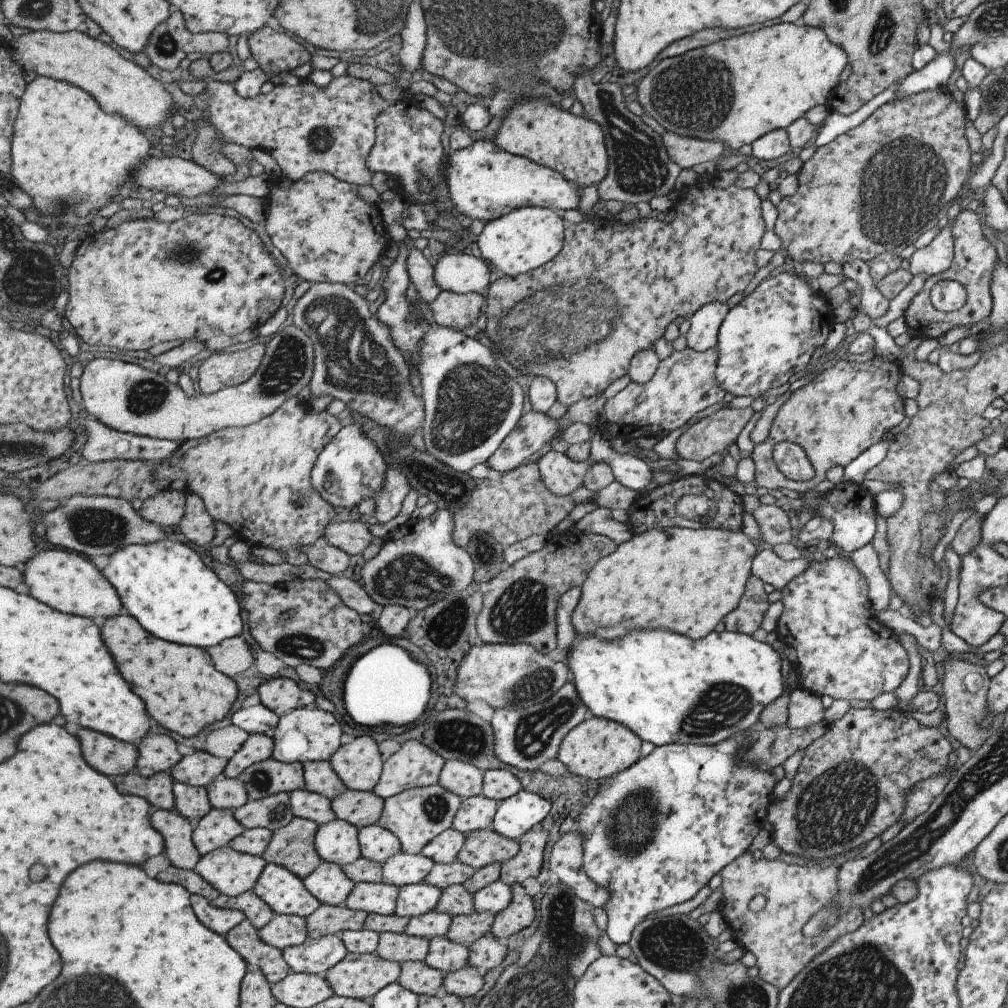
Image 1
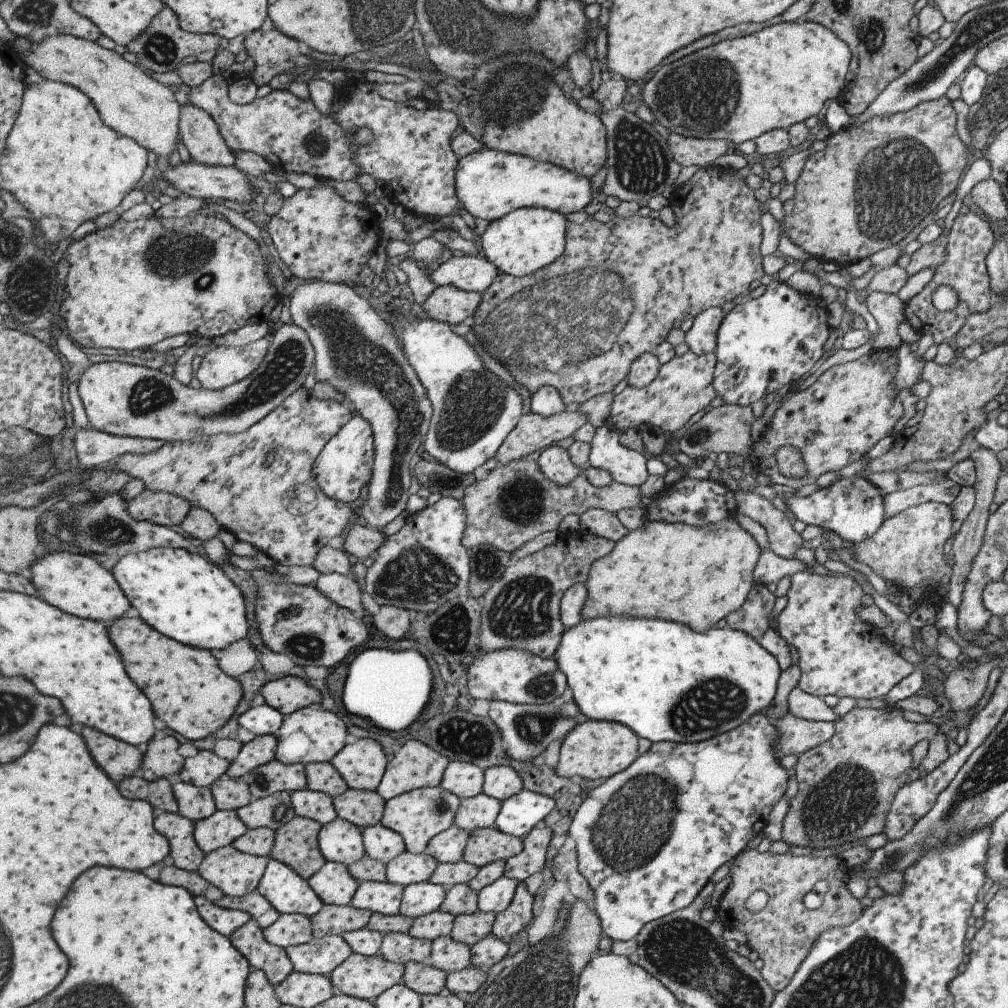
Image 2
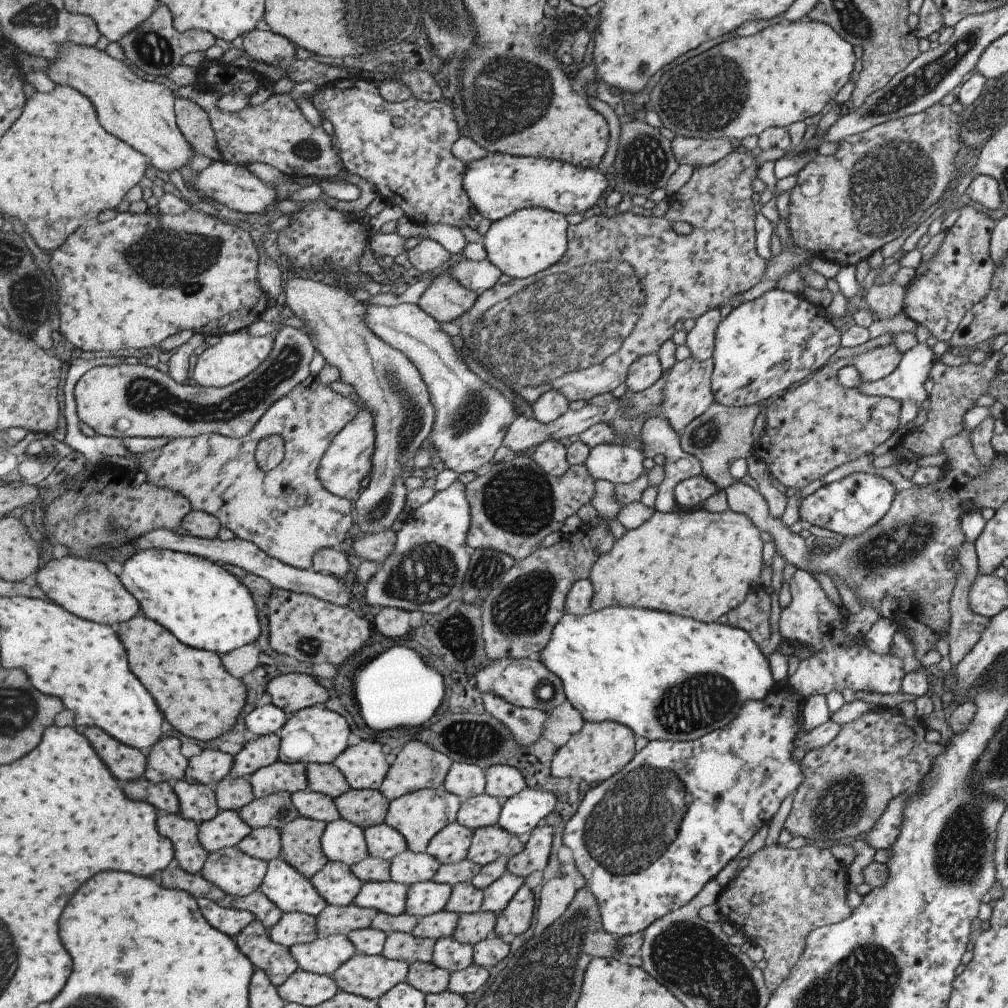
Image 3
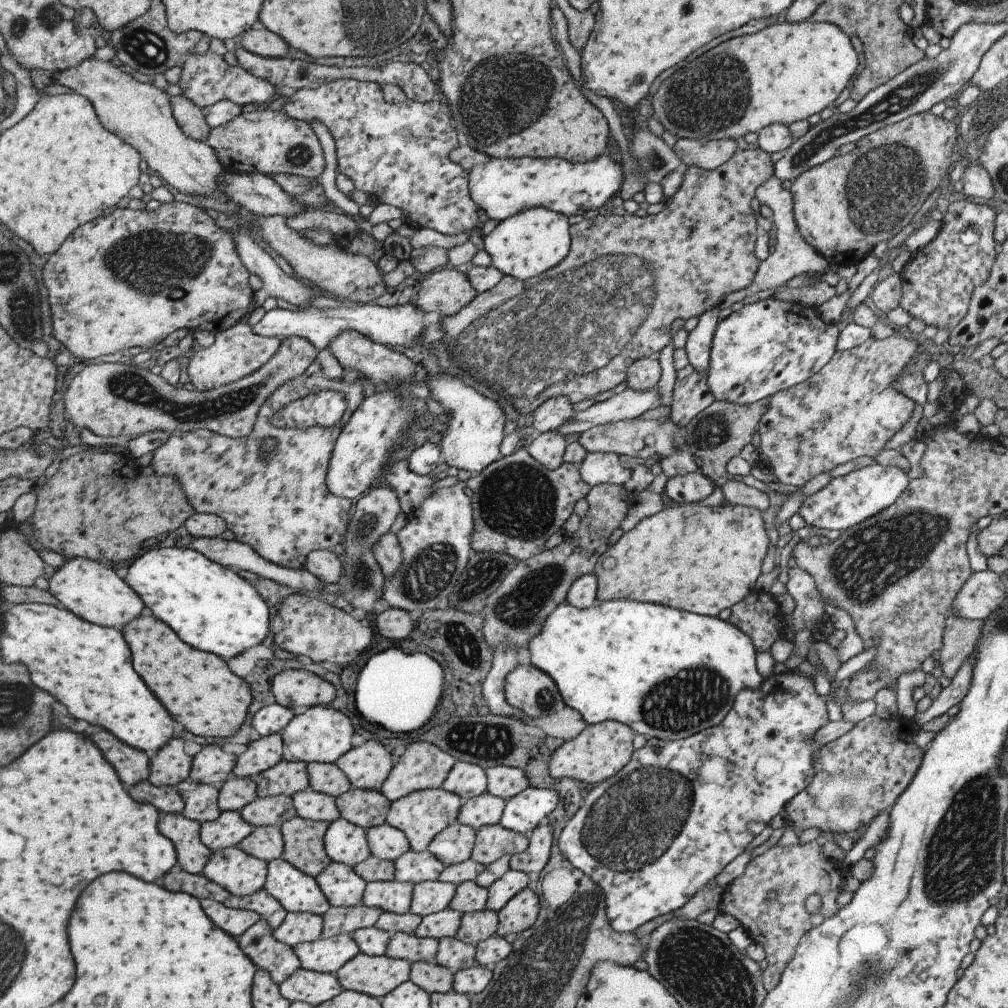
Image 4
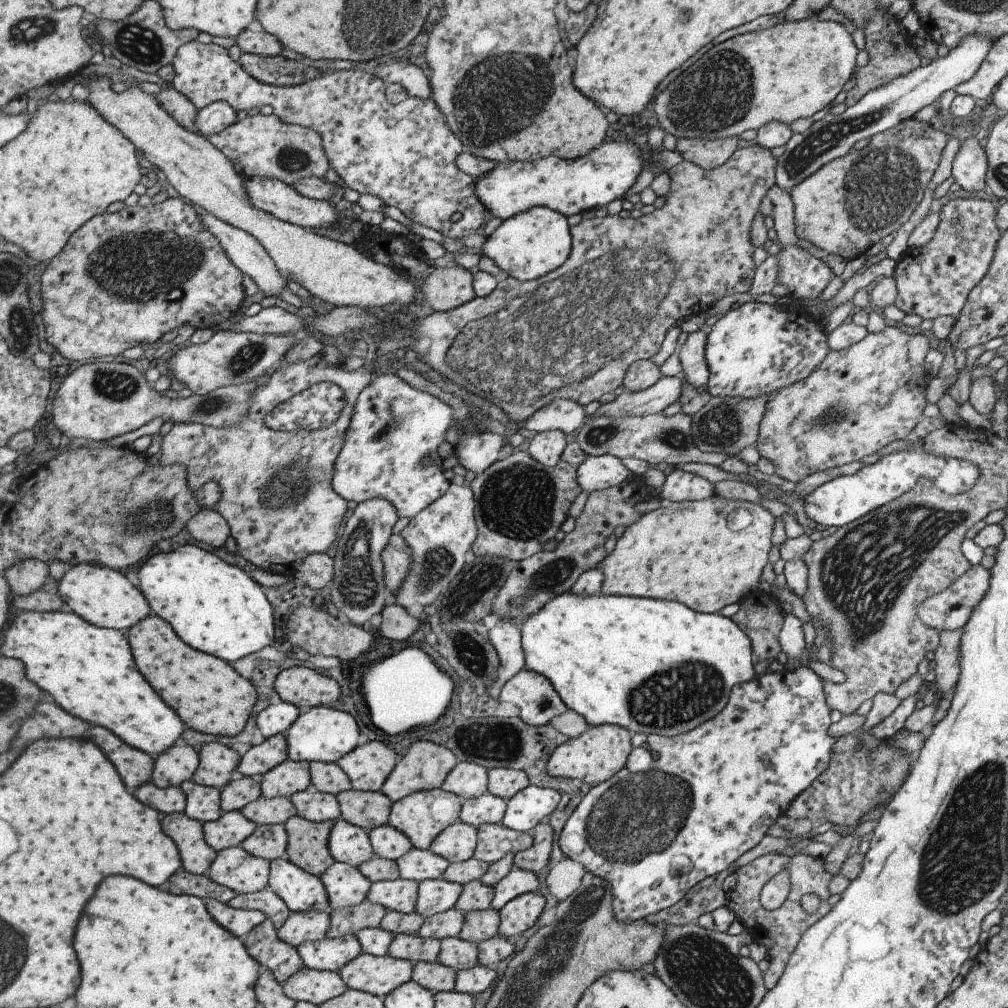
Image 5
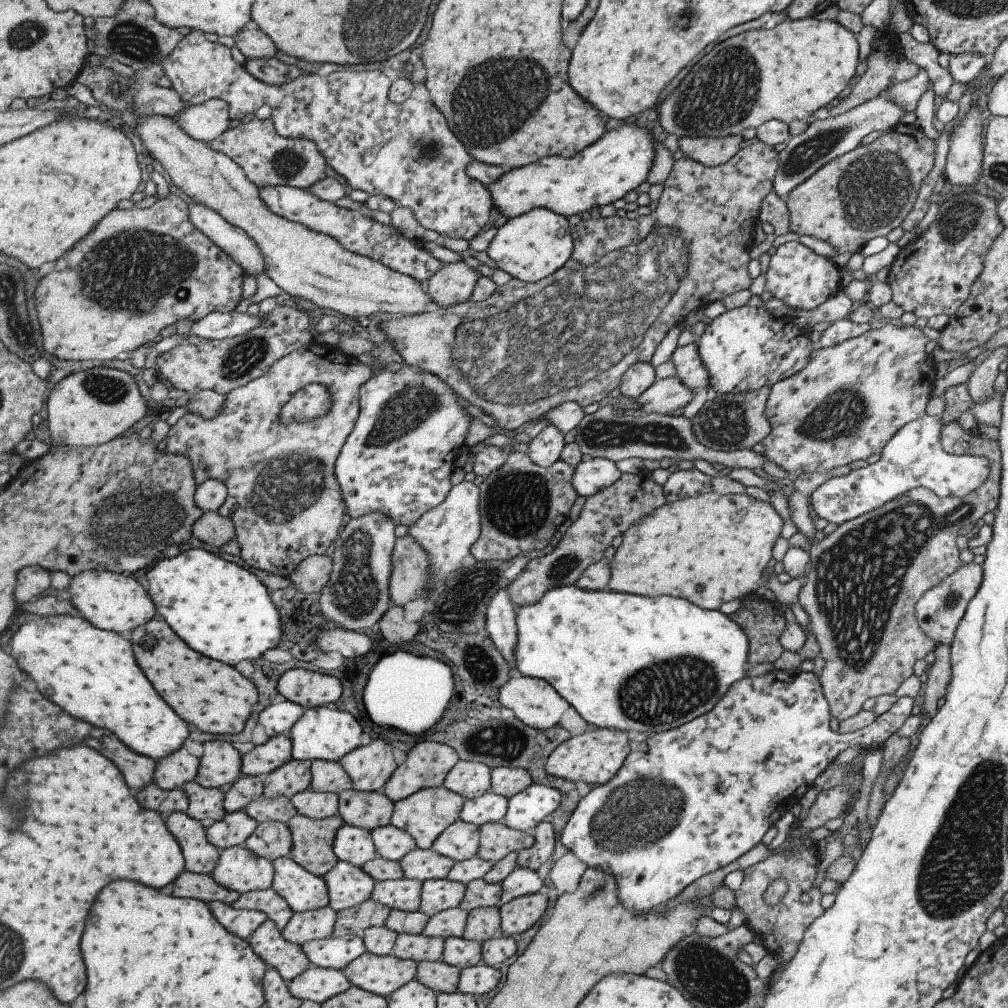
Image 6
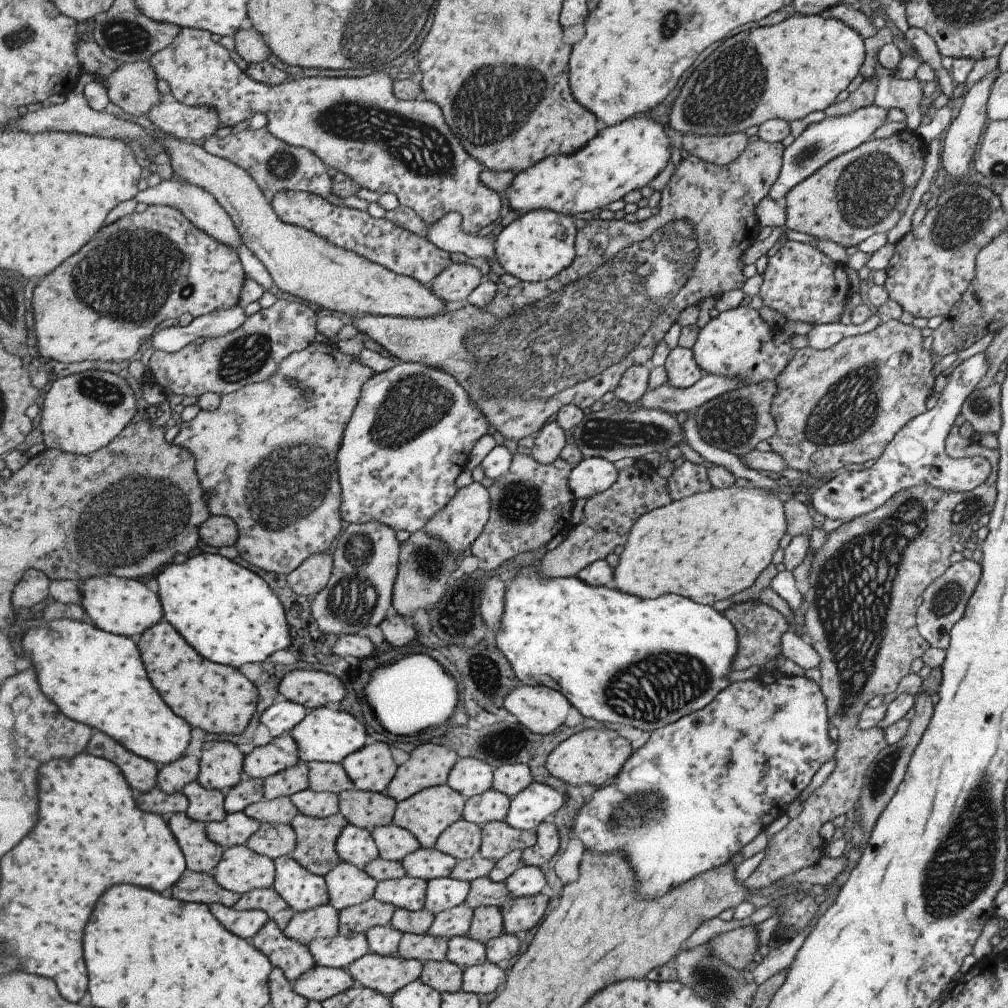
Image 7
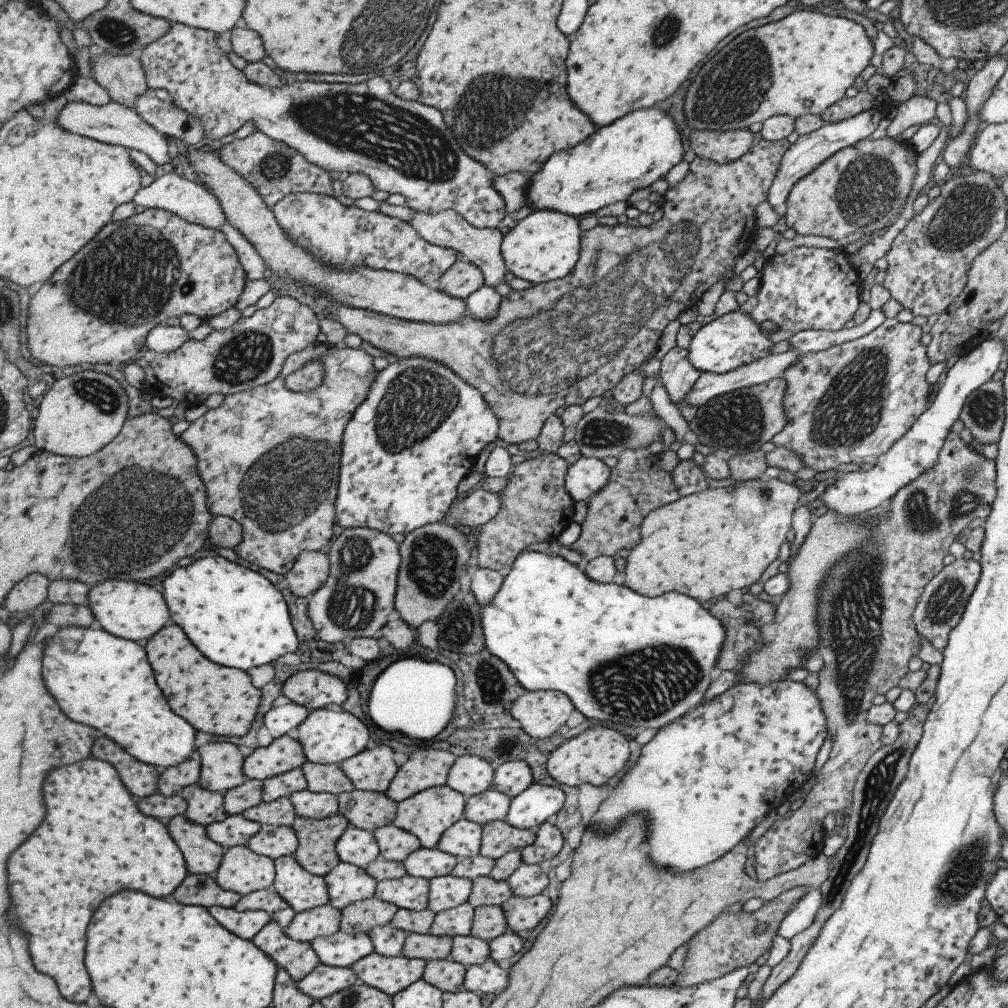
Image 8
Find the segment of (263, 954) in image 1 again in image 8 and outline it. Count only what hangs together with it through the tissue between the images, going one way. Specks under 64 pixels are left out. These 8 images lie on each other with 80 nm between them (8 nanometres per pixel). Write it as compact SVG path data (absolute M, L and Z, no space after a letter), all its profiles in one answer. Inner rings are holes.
M275 920L252 941L270 955L281 969L287 970L295 983L302 981L322 962L312 943L291 938Z

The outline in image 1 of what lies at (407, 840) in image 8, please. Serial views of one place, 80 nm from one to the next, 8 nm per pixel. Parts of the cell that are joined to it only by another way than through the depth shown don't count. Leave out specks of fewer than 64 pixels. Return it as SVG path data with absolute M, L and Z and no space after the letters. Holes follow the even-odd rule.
M379 823L360 829L359 842L362 856L380 863L403 852L398 835Z

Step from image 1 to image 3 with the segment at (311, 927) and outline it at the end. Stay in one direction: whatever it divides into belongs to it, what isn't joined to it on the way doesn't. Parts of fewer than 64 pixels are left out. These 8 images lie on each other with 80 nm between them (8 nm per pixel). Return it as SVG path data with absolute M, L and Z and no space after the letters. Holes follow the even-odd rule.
M355 903L346 907L328 904L317 916L318 936L347 935L357 929L369 928L377 913L374 908L360 907Z

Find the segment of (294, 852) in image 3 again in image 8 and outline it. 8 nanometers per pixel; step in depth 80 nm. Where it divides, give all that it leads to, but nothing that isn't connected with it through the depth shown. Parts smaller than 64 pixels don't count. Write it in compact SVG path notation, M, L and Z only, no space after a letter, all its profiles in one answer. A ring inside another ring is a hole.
M340 812L324 819L298 816L292 824L300 840L294 857L314 875L326 877L342 861L337 844L350 825Z

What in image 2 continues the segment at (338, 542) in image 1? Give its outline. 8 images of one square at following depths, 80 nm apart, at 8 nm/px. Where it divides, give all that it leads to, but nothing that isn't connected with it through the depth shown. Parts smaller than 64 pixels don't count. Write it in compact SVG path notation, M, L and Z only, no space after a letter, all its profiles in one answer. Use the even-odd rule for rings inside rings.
M355 523L350 531L343 535L346 536L342 544L343 550L358 561L371 556L374 550L378 552L381 544L387 539L377 528L359 523Z

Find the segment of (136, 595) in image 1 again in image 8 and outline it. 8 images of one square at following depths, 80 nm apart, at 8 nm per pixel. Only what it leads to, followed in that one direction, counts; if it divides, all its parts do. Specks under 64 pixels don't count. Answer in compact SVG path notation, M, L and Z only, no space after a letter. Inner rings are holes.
M216 554L175 569L163 580L162 587L171 622L182 626L195 646L213 662L249 670L279 662L277 658L299 648L287 602L261 572Z

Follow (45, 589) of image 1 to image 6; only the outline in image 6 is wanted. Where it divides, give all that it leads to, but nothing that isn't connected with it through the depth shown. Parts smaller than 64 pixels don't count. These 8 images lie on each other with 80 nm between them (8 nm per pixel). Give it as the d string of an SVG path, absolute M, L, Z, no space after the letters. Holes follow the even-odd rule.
M87 570L86 573L76 574L70 580L67 593L82 616L96 627L123 635L129 635L140 626L153 621L158 614L158 608L148 590L130 575L115 574L115 571Z

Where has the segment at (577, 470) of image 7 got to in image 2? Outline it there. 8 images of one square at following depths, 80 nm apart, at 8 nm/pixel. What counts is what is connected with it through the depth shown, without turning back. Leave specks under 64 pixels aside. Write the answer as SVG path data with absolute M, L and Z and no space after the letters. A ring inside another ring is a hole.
M605 424L596 427L588 442L588 461L591 467L607 471L613 481L630 487L638 487L647 480L645 458L617 442L617 432Z

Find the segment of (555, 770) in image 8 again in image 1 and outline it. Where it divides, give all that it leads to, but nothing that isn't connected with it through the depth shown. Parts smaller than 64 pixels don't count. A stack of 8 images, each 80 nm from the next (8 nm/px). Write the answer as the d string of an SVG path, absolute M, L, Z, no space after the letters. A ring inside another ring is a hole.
M588 715L563 737L559 743L556 758L571 774L601 780L635 764L640 759L640 744L640 738L626 726L606 718Z

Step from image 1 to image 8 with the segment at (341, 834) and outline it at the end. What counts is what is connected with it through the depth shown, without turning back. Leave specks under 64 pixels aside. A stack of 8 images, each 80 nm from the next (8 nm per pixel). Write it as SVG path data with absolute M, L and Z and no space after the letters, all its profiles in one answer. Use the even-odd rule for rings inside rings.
M350 825L338 840L338 853L343 862L366 869L381 856L378 840L370 830Z

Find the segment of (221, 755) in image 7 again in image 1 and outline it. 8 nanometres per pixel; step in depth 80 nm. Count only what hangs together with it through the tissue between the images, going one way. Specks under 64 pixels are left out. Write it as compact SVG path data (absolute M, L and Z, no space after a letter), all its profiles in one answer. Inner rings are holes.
M205 750L185 755L169 772L175 781L194 787L206 787L227 768L230 759L216 757Z

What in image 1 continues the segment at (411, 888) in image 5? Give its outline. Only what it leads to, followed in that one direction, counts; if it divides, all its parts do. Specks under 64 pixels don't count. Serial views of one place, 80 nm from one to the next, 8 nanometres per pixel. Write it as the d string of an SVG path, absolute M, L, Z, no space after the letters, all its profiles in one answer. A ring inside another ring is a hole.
M356 883L345 905L356 911L392 915L396 913L400 887L387 883Z

